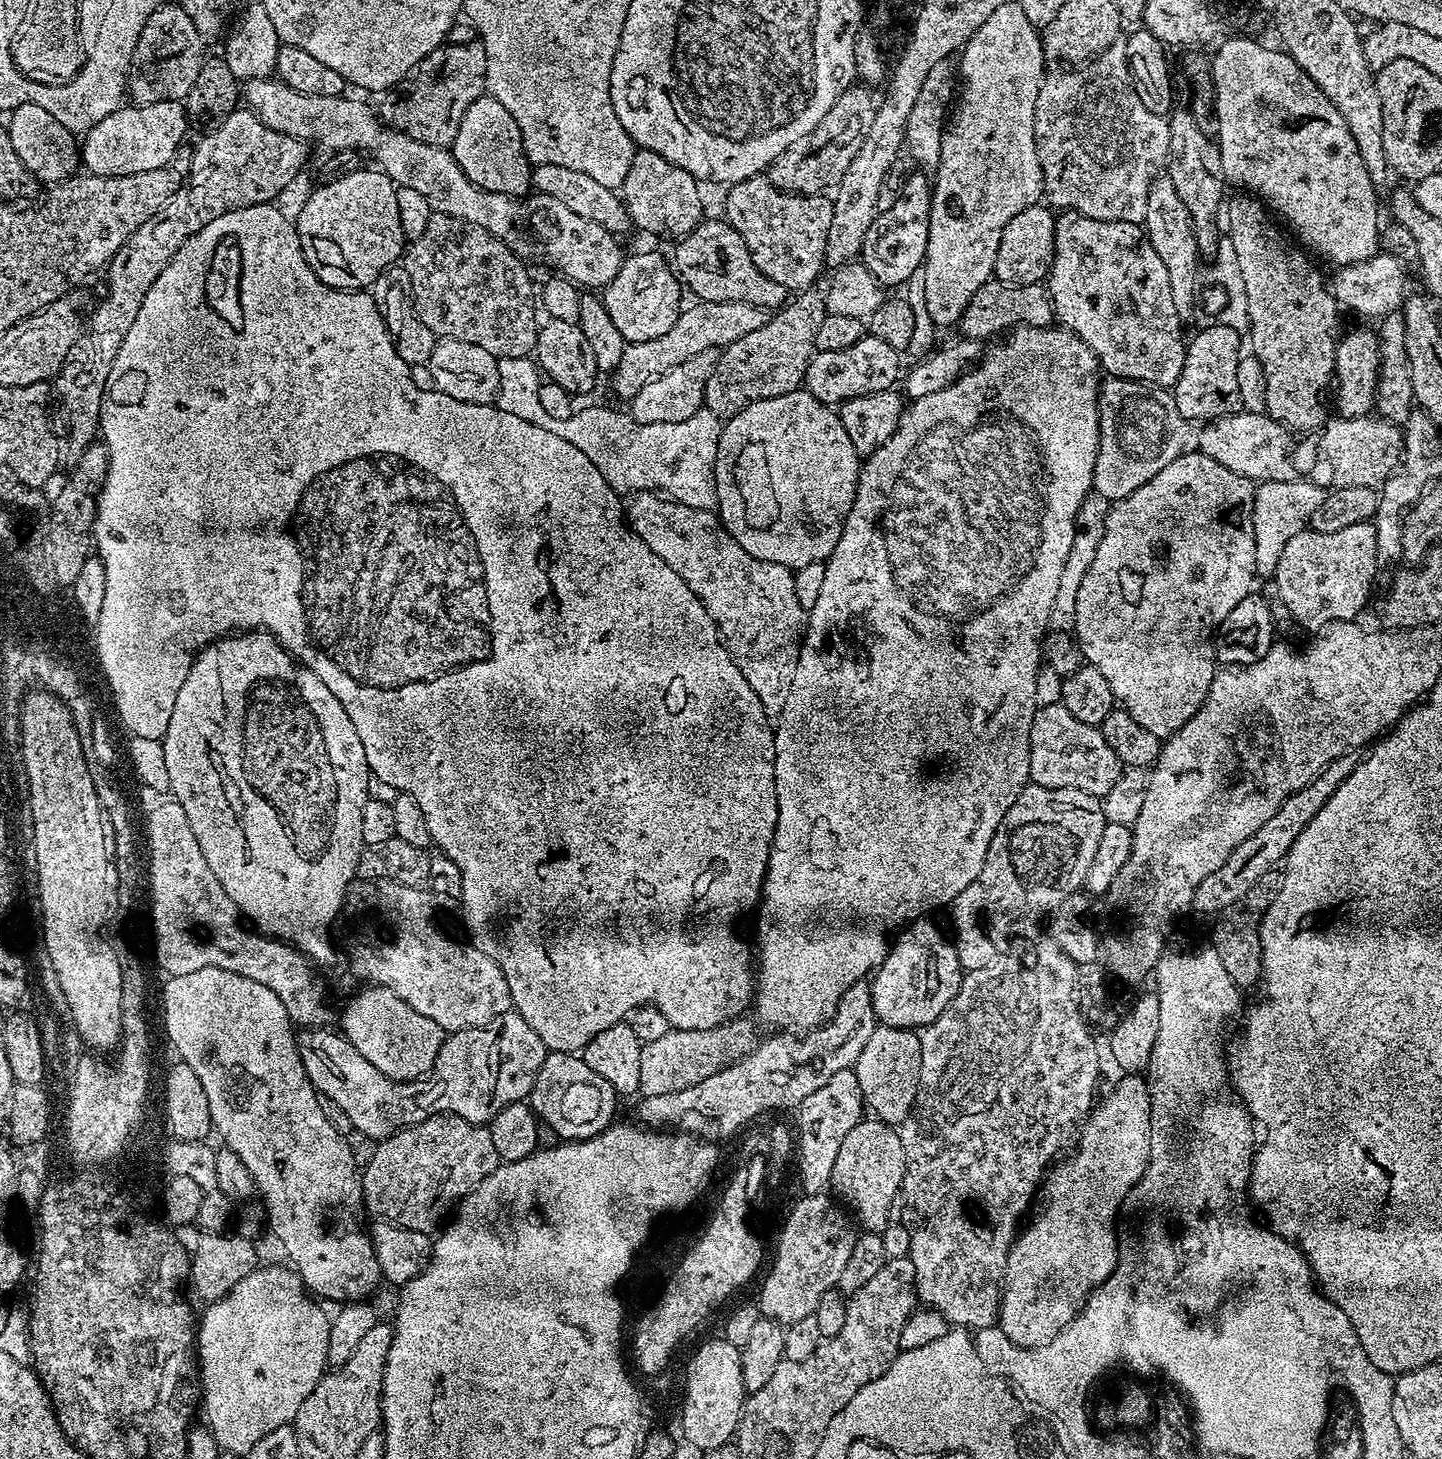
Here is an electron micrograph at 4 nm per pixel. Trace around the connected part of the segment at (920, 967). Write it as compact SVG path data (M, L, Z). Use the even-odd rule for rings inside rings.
M921 918L905 929L898 942L891 945L887 957L877 968L870 982L873 1010L877 1021L887 1028L920 1030L937 1020L948 1008L961 989L964 971L958 962L955 943L930 918Z

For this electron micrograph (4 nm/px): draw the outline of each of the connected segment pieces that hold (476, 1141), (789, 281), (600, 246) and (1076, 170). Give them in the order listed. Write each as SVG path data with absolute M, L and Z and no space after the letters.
M447 1114L425 1115L417 1124L409 1128L401 1127L392 1138L377 1143L374 1158L370 1158L370 1162L362 1169L367 1215L378 1220L389 1220L391 1224L406 1230L439 1233L460 1201L470 1195L500 1163L500 1155L498 1150L494 1150L494 1138L487 1126L471 1124L466 1122L466 1118Z
M764 174L733 184L727 192L723 215L732 228L742 234L754 266L758 266L766 278L774 278L778 286L789 290L806 289L821 279L820 271L826 268L826 240L834 218L833 201L827 195L799 196L783 192Z
M543 194L527 197L528 228L540 247L540 252L553 264L559 275L584 290L602 290L618 274L624 265L625 249L620 249L621 241L606 231L598 222L589 222L586 218L574 214L570 206L558 202Z
M1117 42L1105 52L1101 52L1091 62L1083 66L1073 67L1068 72L1056 72L1045 75L1044 82L1038 90L1038 102L1034 106L1034 138L1040 148L1040 165L1044 170L1043 199L1053 209L1073 208L1073 213L1086 216L1090 219L1113 220L1114 222L1126 222L1143 225L1147 218L1147 198L1150 194L1152 183L1165 171L1170 160L1170 126L1167 119L1154 114L1142 104L1142 98L1138 94L1136 84L1132 79L1132 70L1129 64L1129 52L1123 43Z

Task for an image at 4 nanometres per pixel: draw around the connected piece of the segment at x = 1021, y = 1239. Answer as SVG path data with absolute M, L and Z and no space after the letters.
M1124 1074L1120 1078L1121 1080L1116 1084L1117 1088L1105 1098L1104 1104L1097 1103L1089 1112L1086 1123L1081 1127L1078 1143L1071 1153L1071 1156L1073 1155L1072 1161L1069 1164L1057 1163L1055 1168L1047 1175L1042 1185L1042 1199L1039 1201L1039 1204L1041 1203L1040 1213L1036 1217L1033 1215L1027 1221L1027 1224L1029 1223L1028 1229L1026 1229L1026 1224L1023 1231L1012 1241L1012 1249L1008 1251L1008 1270L1004 1274L1004 1283L1002 1285L998 1326L1004 1331L1006 1338L1010 1338L1010 1342L1014 1342L1020 1348L1037 1348L1054 1342L1052 1337L1052 1312L1060 1312L1060 1320L1068 1320L1069 1314L1074 1311L1074 1306L1078 1303L1078 1297L1084 1296L1087 1288L1092 1288L1093 1282L1103 1276L1109 1263L1114 1258L1115 1251L1112 1245L1112 1235L1110 1234L1110 1214L1116 1209L1116 1199L1126 1191L1126 1185L1132 1184L1132 1179L1140 1176L1144 1146L1148 1140L1148 1100L1140 1092L1140 1087L1144 1085L1145 1081L1136 1074Z

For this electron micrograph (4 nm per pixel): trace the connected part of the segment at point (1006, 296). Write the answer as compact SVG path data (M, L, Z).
M997 280L988 281L979 289L961 316L959 329L965 339L984 341L1004 330L1018 327L1047 328L1055 319L1052 299L1047 287L1039 284L1005 285Z

